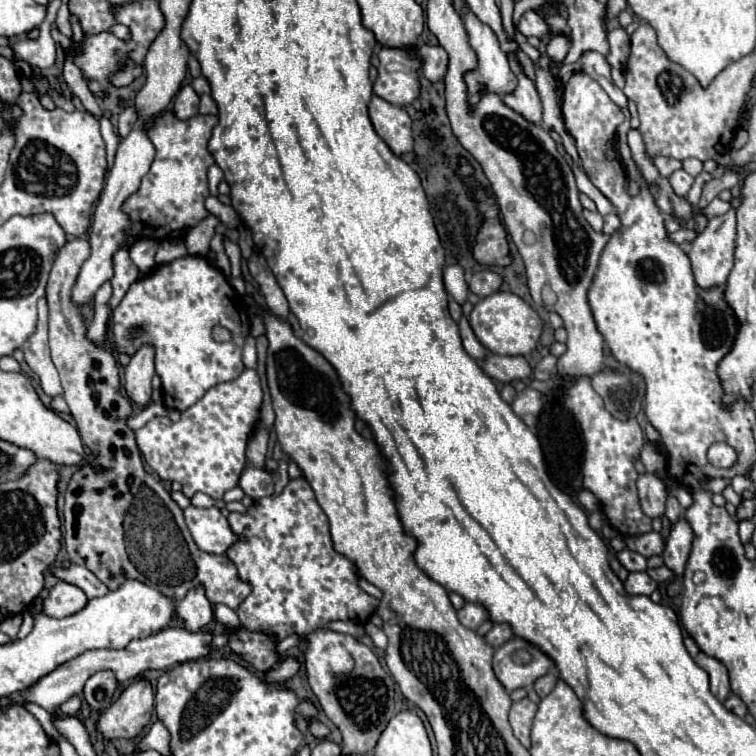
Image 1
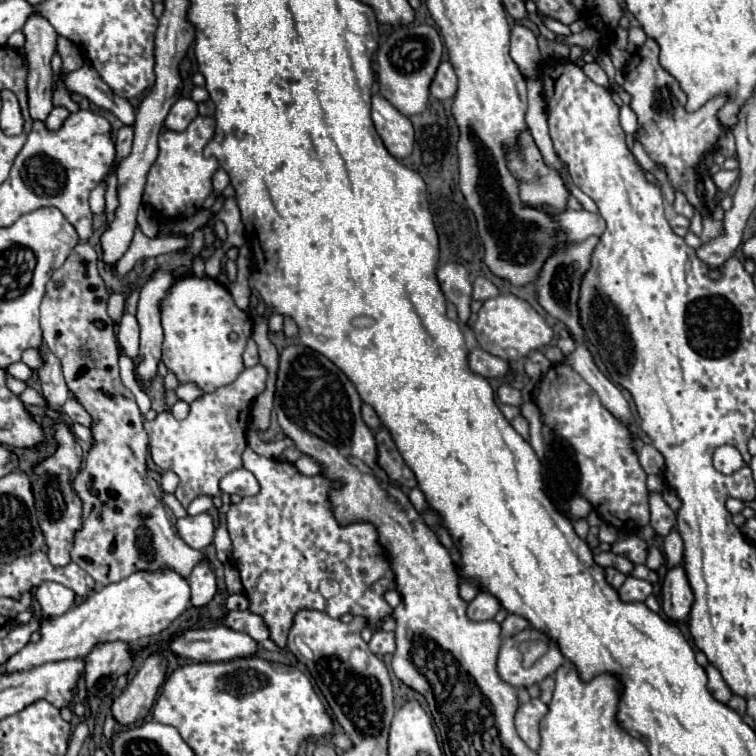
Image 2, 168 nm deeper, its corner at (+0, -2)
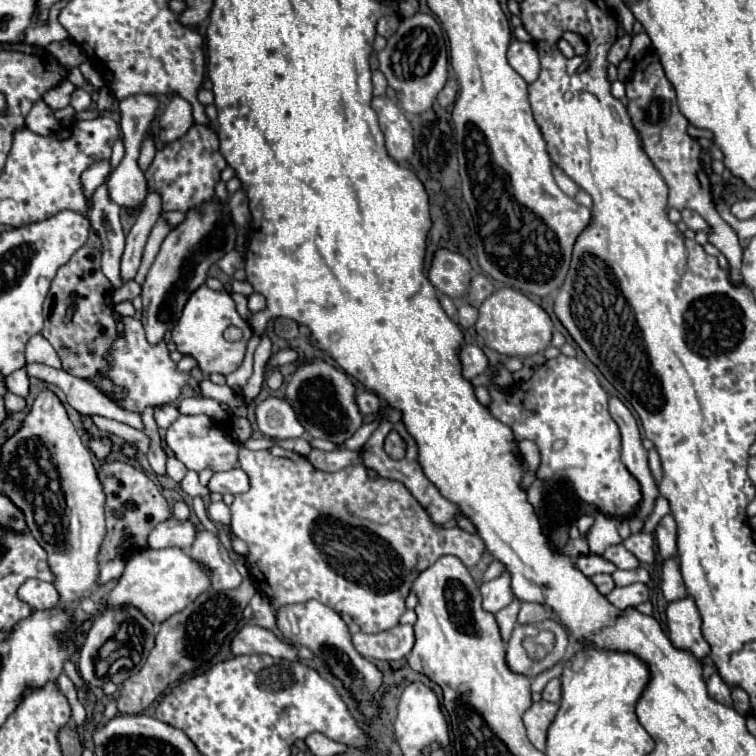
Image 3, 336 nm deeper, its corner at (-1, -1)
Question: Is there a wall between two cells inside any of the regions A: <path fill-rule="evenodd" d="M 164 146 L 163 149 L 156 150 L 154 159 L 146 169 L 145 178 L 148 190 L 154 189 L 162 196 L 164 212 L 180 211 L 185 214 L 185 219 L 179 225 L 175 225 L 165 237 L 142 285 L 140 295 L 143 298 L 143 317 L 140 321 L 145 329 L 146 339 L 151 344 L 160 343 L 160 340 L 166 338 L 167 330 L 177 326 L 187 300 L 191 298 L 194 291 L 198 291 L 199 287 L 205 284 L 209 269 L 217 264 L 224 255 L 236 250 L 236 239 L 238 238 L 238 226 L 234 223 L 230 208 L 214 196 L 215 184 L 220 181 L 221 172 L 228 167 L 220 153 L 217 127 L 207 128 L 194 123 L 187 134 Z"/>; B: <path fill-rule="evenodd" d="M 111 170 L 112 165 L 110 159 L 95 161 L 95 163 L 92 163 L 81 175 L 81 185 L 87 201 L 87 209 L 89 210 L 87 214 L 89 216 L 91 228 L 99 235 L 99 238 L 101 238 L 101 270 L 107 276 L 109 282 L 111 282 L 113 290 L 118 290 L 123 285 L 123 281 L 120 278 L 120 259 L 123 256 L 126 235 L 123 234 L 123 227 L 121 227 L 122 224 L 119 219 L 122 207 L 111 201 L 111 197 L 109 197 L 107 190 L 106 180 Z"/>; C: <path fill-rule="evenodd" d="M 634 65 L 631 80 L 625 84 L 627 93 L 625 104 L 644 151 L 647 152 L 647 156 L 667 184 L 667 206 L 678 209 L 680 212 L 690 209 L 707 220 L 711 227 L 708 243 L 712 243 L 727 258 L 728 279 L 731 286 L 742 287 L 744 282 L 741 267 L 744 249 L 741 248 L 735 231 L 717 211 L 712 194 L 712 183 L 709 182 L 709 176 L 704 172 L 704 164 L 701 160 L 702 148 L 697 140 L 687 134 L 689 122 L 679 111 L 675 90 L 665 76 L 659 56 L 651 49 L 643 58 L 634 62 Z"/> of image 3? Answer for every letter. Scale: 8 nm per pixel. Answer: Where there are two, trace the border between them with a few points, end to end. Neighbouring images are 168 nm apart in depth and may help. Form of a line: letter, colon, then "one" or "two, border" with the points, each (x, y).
A: two, border (213, 195), (210, 199), (197, 206), (190, 207), (185, 213)
B: two, border (105, 184), (101, 185), (92, 194), (90, 210)
C: one

